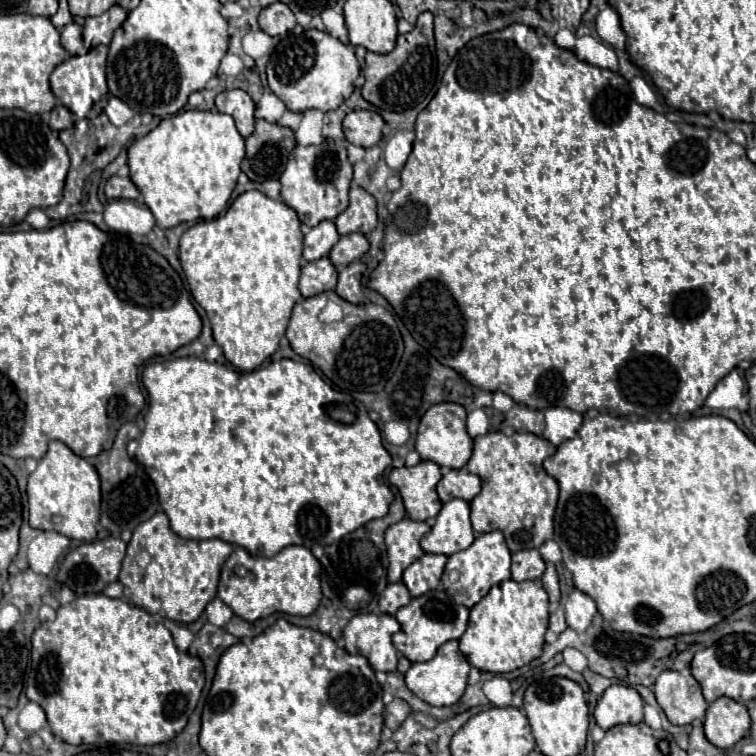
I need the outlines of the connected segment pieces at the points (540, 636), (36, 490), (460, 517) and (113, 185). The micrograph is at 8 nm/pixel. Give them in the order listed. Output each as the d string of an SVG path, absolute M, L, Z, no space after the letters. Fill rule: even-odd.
M508 579L504 583L498 583L490 589L482 601L478 601L470 609L470 619L468 619L468 629L460 637L460 651L466 657L466 661L480 669L480 671L490 671L490 673L510 673L514 669L520 669L522 665L528 665L530 661L538 659L542 655L544 647L544 635L548 629L548 593L544 591L540 581L514 581Z
M50 441L48 453L38 461L36 471L28 477L28 509L29 525L40 531L58 531L76 541L92 541L96 539L96 523L100 517L100 479L96 469L76 453L72 453L62 441Z
M454 499L442 505L436 515L436 523L420 541L426 553L452 555L470 547L474 541L474 531L470 525L470 505L462 499Z
M116 175L106 181L104 193L108 199L130 199L130 201L138 199L140 195L136 185L128 177L116 177Z

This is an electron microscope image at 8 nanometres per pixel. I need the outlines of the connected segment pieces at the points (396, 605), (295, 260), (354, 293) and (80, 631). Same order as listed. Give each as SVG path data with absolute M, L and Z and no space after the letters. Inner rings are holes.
M390 583L382 593L380 593L380 599L378 599L378 607L382 613L388 613L388 615L394 615L400 607L408 605L410 603L410 591L406 589L404 583Z
M246 191L242 193L230 207L224 215L212 219L212 221L198 221L196 225L192 225L180 239L180 263L182 263L182 269L186 273L186 281L188 281L188 287L192 291L192 297L194 301L204 307L210 323L212 323L212 333L214 333L214 341L222 347L224 351L224 357L240 371L254 371L256 367L260 367L276 349L278 349L278 343L280 339L284 337L284 331L288 327L288 321L290 321L290 313L292 313L292 307L294 303L300 299L300 291L298 291L298 279L300 279L300 257L302 257L302 231L300 231L300 219L296 215L294 209L290 209L284 201L276 201L276 199L270 199L266 197L264 193L260 191Z
M354 261L350 265L346 265L340 275L338 275L338 285L336 285L336 293L350 301L350 303L364 303L364 293L362 293L362 273L366 271L366 265L362 261Z
M104 593L76 597L72 603L62 605L54 621L46 621L34 631L30 657L32 671L26 683L26 697L42 705L52 733L70 745L166 743L186 727L204 687L202 661L182 655L160 619L142 607L124 599L110 599Z

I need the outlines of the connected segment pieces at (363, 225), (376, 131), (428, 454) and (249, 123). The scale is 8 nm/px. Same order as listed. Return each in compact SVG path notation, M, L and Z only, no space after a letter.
M352 185L350 187L350 205L344 213L340 213L334 219L334 223L336 223L340 235L348 235L354 231L366 235L366 233L374 231L374 227L378 223L374 197L368 191L364 191L362 187Z
M366 109L350 111L342 121L346 139L360 147L376 145L382 139L382 127L384 127L384 119L378 113Z
M438 403L432 405L420 419L416 435L416 451L422 459L434 461L440 467L462 469L472 455L472 437L466 433L466 411L458 403Z
M242 89L222 91L216 97L216 109L230 115L236 121L236 129L242 137L254 133L254 101Z

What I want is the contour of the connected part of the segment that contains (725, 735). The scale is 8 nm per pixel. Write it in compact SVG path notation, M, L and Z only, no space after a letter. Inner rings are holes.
M720 697L708 705L704 717L704 733L706 739L718 749L730 749L746 735L748 729L750 715L746 705L730 697Z

